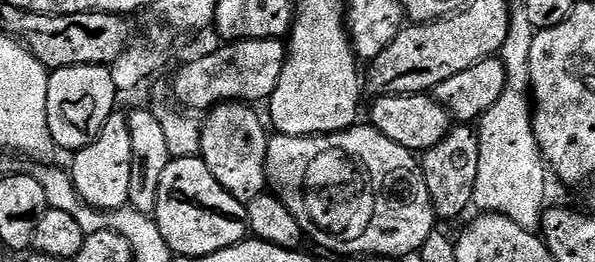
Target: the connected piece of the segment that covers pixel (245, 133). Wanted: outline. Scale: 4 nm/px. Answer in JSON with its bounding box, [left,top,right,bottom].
[199,103,270,202]

